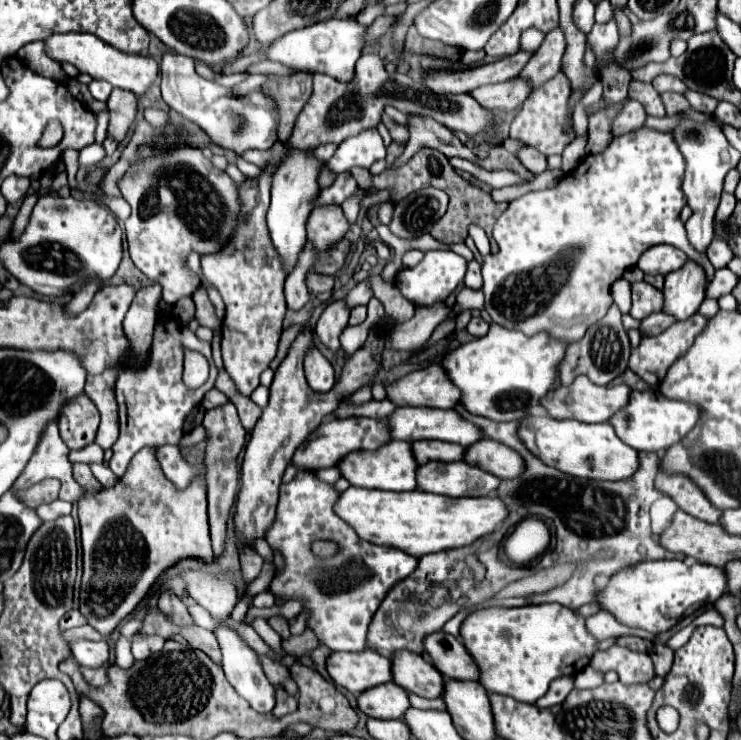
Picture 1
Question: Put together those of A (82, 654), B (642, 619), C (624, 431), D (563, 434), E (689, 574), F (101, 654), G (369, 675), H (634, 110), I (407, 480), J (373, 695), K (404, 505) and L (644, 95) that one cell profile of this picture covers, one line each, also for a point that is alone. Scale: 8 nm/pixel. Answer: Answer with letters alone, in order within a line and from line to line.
A F
B E
C
D
G
H
I
J
K
L

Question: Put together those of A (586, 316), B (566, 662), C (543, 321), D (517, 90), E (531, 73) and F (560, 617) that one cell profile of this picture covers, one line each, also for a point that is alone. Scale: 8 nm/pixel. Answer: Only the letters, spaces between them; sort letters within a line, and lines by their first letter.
A C
B F
D
E

